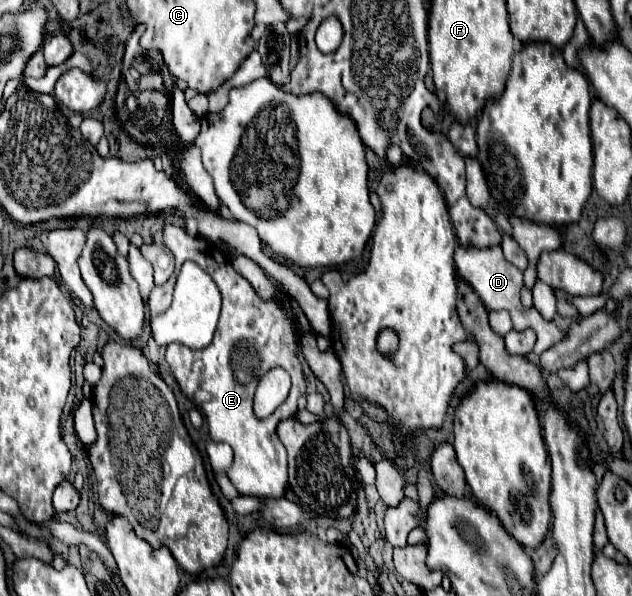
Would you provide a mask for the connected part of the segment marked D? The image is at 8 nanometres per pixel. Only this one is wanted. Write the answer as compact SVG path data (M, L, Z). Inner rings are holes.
M499 245L495 247L457 247L455 249L455 265L459 275L475 289L475 293L481 297L481 301L485 303L487 309L507 309L513 317L513 325L521 325L521 329L533 329L537 333L535 344L535 353L543 353L547 347L553 347L557 341L563 339L563 331L557 329L555 325L555 337L553 337L553 321L543 319L543 315L539 311L525 311L519 303L519 293L523 289L523 273L511 265L505 257Z

